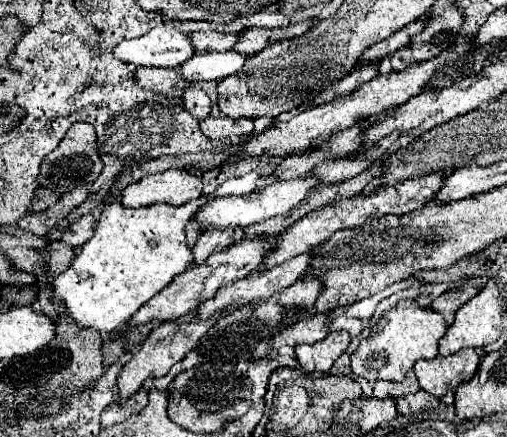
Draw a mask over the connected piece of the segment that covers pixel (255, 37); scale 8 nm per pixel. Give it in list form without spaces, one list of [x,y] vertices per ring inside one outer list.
[[[247,28],[243,30],[243,34],[239,36],[237,46],[233,46],[233,50],[241,50],[247,52],[247,58],[261,52],[263,48],[271,46],[273,42],[281,40],[281,30],[257,30],[257,28]]]

